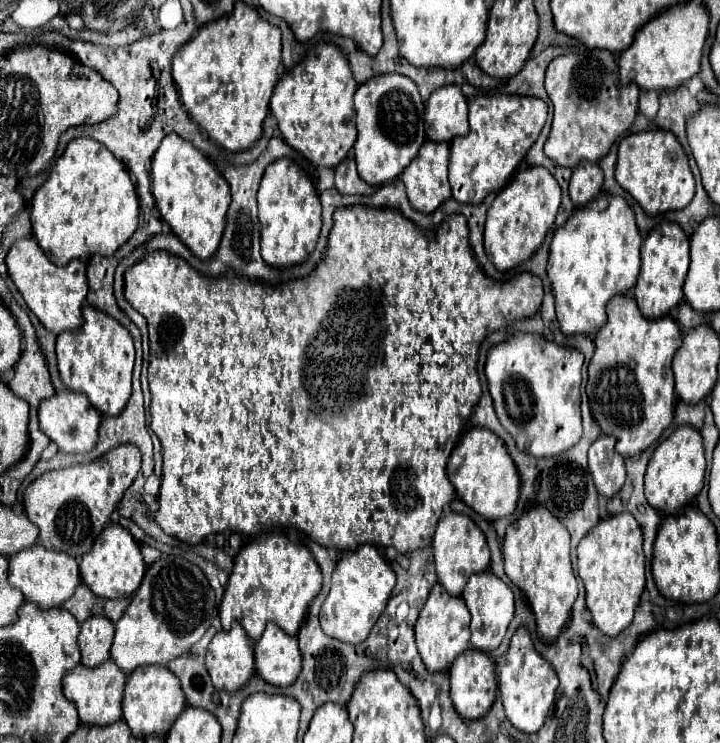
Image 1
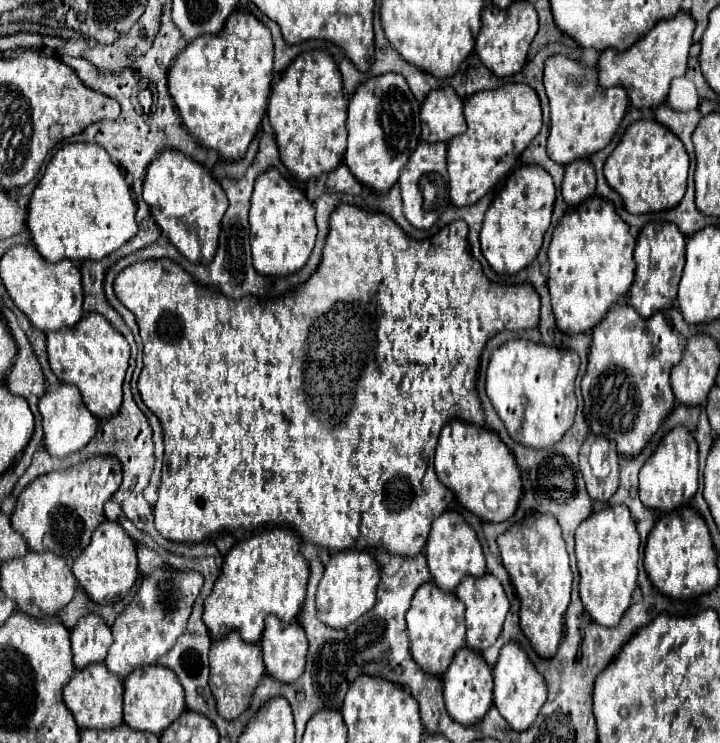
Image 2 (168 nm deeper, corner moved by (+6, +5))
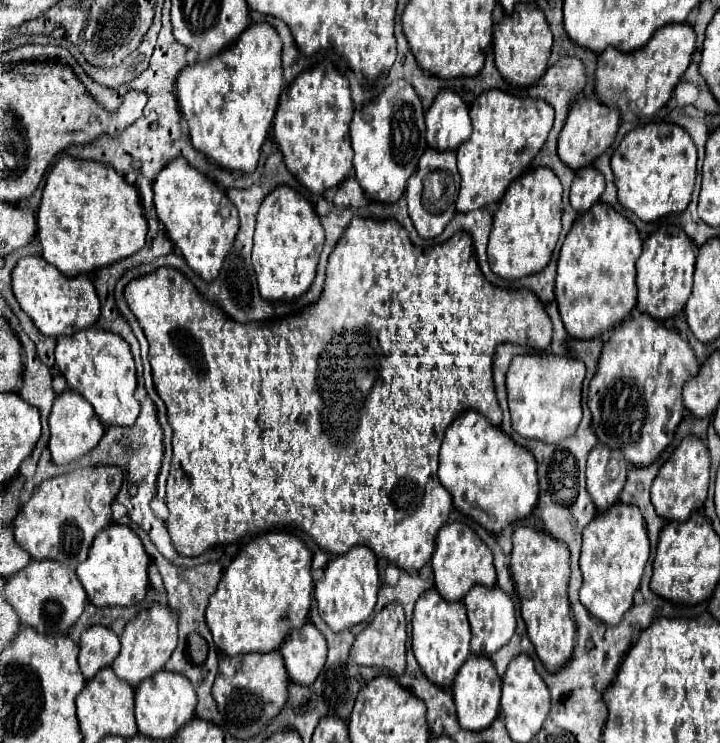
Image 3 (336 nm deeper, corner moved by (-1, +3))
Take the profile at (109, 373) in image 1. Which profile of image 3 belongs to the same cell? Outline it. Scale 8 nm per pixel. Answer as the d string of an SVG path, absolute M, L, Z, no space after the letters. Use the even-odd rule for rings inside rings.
M91 326L87 330L79 330L73 336L59 336L55 358L61 374L67 380L69 390L83 394L95 408L95 414L105 426L133 426L141 404L135 398L137 376L133 354L123 338L101 330L99 326Z

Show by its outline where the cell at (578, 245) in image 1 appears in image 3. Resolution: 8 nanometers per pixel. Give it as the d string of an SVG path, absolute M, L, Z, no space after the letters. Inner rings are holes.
M599 202L575 220L559 252L555 286L559 314L571 338L603 336L631 314L637 302L635 262L639 254L641 236L637 228L611 206Z

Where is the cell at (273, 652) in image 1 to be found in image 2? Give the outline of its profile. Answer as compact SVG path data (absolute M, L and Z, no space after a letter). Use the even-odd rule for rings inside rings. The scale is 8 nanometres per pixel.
M270 614L264 622L260 648L264 654L266 672L272 678L280 682L292 682L302 676L306 666L308 640L300 624L284 624Z

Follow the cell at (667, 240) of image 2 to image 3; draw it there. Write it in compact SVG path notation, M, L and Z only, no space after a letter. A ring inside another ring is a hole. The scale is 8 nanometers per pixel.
M663 226L655 234L651 234L649 240L643 244L643 252L637 260L635 284L639 292L639 312L645 312L655 320L665 320L681 312L691 294L695 258L697 248L679 226Z

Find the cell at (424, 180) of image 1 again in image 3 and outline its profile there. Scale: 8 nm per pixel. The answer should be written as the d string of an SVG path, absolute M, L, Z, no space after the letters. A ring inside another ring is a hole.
M427 148L421 156L415 174L411 174L405 190L409 216L413 220L413 226L417 228L421 238L435 238L443 232L447 222L455 214L455 200L459 194L459 172L457 172L457 160L455 152L441 152Z

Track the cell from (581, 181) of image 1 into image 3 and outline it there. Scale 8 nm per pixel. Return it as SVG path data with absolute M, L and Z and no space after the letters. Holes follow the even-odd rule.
M585 166L575 172L575 182L571 186L571 206L577 212L587 212L599 202L605 190L605 178L593 166Z

